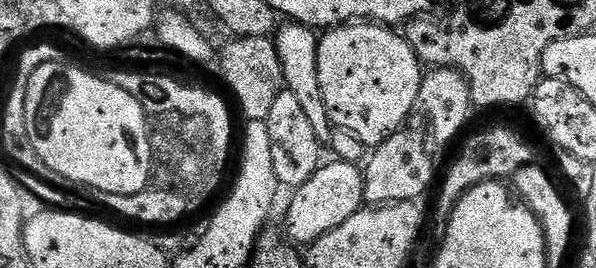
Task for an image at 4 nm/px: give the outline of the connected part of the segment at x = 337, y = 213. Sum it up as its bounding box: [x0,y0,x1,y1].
[286,159,365,245]

